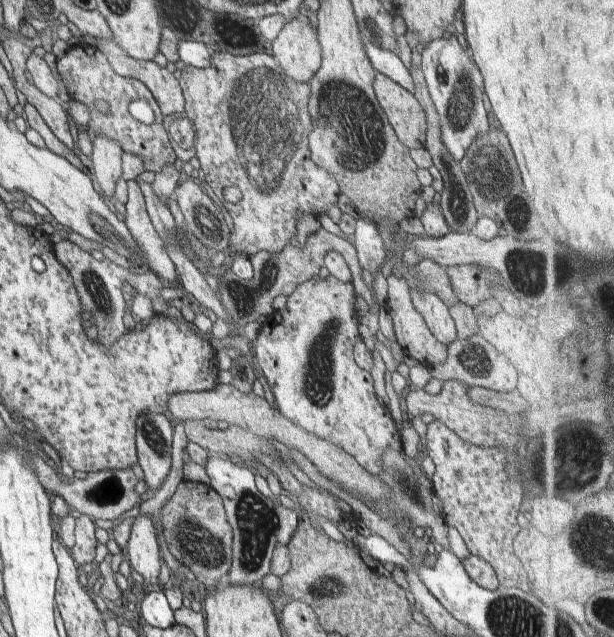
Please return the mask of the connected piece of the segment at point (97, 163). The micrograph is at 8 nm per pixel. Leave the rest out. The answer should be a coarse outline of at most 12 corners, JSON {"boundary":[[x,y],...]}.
{"boundary":[[113,137],[92,141],[90,175],[101,196],[115,201],[124,152]]}

